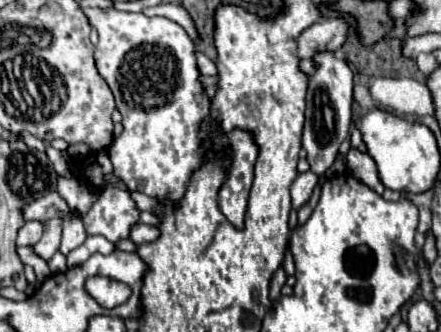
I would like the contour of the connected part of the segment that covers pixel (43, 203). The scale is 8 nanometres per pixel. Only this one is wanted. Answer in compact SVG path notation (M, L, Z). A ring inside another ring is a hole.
M50 192L50 194L26 204L26 206L22 206L24 220L46 222L46 220L54 218L54 214L58 214L58 216L66 216L68 214L68 204L58 196L58 192Z

